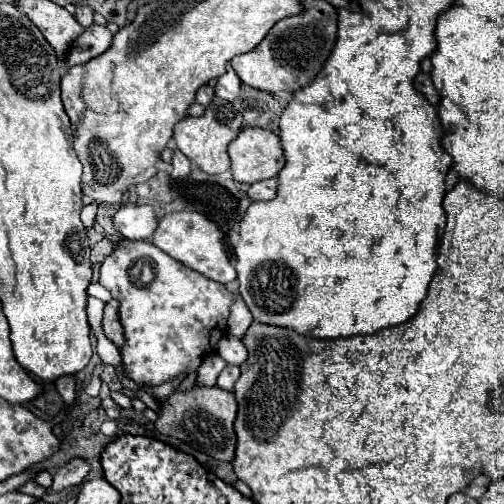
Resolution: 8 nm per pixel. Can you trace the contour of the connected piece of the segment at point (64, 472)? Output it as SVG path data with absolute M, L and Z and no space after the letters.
M74 458L72 462L68 462L66 466L62 466L54 474L54 478L52 478L52 490L54 492L60 492L60 490L66 490L66 488L72 488L72 486L82 484L82 480L86 478L88 470L90 470L90 466L84 460Z

